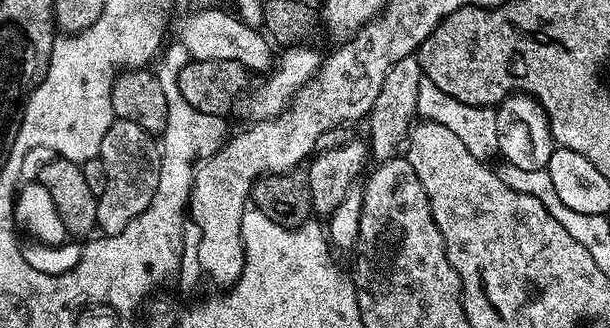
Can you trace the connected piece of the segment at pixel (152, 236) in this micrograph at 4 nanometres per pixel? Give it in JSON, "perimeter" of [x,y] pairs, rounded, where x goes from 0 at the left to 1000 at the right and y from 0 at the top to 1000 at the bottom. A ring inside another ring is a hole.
{"perimeter":[[[290,131],[285,140],[285,149],[269,152],[262,177],[264,204],[257,204],[254,216],[277,329],[272,393],[264,415],[266,503],[257,588],[251,595],[244,634],[226,652],[198,710],[172,720],[172,881],[162,887],[169,912],[175,912],[197,945],[220,936],[239,884],[262,866],[261,848],[267,826],[280,826],[292,808],[292,759],[300,729],[300,692],[307,686],[321,506],[331,476],[352,473],[372,412],[367,375],[370,366],[364,354],[330,345],[298,293],[295,223],[313,177],[298,134]]]}

